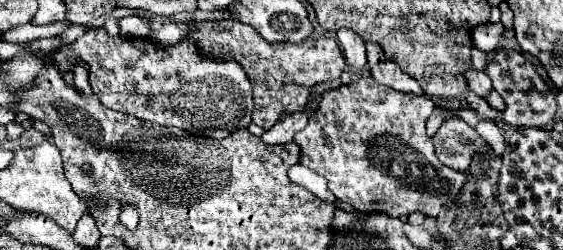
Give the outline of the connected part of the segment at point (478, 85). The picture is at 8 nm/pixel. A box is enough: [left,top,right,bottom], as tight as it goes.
[466,69,492,97]

